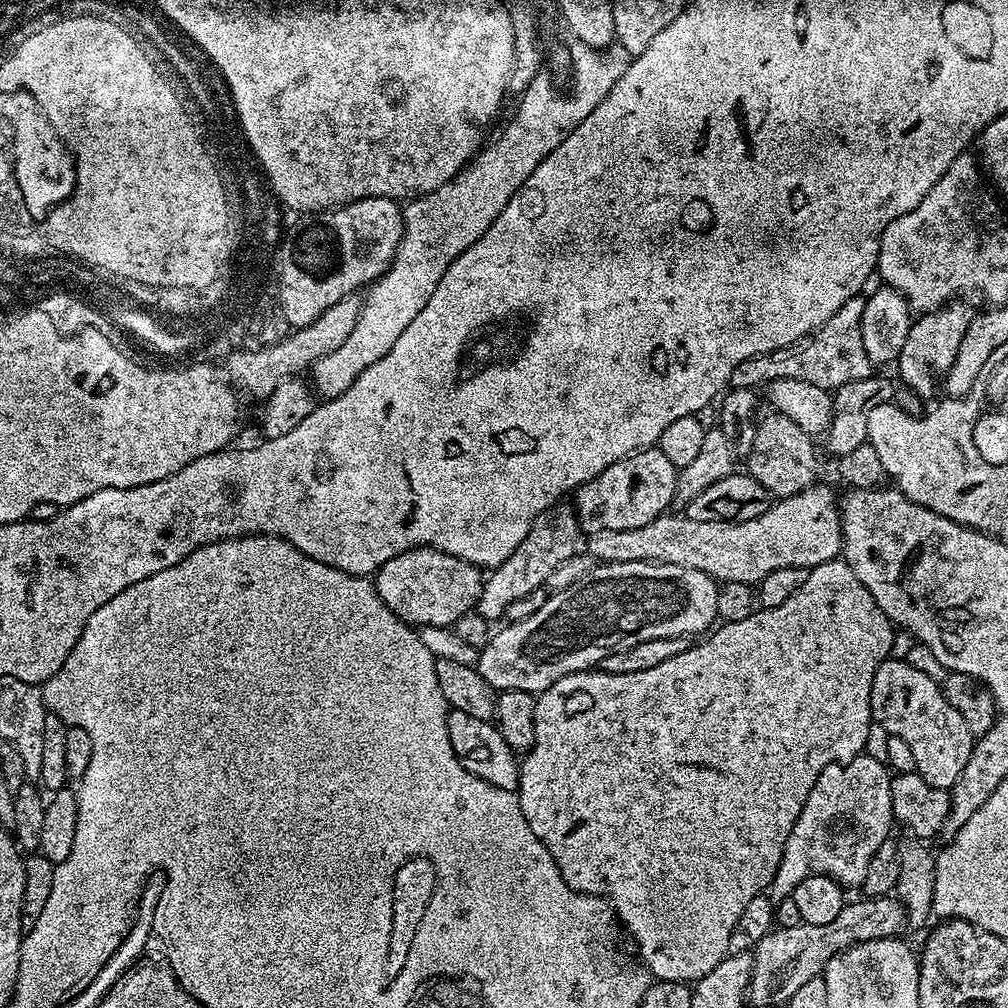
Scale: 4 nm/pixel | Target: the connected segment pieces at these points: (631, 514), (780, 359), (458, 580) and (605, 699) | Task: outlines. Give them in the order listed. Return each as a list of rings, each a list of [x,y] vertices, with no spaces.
[[[653,446],[622,457],[606,466],[602,474],[593,476],[582,487],[575,489],[574,516],[585,533],[606,530],[634,530],[665,515],[676,500],[678,469],[659,447]]]
[[[852,296],[814,334],[809,334],[789,348],[780,348],[755,360],[743,360],[731,372],[729,385],[732,388],[758,388],[776,379],[796,379],[818,386],[826,391],[840,388],[848,381],[861,380],[873,375],[872,359],[862,346],[860,319],[865,297]]]
[[[430,547],[398,554],[374,574],[376,593],[393,614],[413,626],[429,624],[439,628],[455,625],[456,620],[475,609],[485,581],[475,564]]]
[[[837,558],[811,569],[806,582],[802,582],[802,586],[798,586],[798,590],[794,590],[794,594],[790,594],[790,598],[786,602],[782,602],[782,606],[760,608],[754,614],[750,614],[750,618],[742,618],[742,622],[721,623],[719,627],[709,631],[703,639],[696,642],[701,642],[701,644],[693,643],[682,654],[669,658],[667,662],[662,662],[659,666],[654,666],[654,670],[638,670],[638,674],[610,674],[603,670],[575,672],[566,678],[558,678],[558,682],[554,682],[554,686],[550,686],[545,692],[536,696],[536,705],[532,707],[533,745],[527,752],[523,753],[520,760],[518,795],[522,814],[526,818],[530,830],[534,830],[534,834],[542,842],[542,846],[546,846],[546,850],[550,850],[550,854],[566,883],[574,890],[585,892],[591,896],[601,896],[603,900],[607,900],[612,911],[616,913],[623,931],[627,935],[629,932],[633,942],[640,947],[641,957],[639,956],[639,959],[656,980],[695,982],[702,979],[706,974],[710,974],[710,970],[714,970],[714,966],[718,966],[718,962],[722,962],[725,956],[729,955],[730,934],[734,930],[738,918],[742,915],[742,910],[746,910],[746,902],[750,902],[750,898],[761,895],[767,889],[764,887],[780,872],[786,838],[790,838],[790,830],[794,830],[794,822],[798,822],[798,814],[802,814],[802,806],[806,806],[806,798],[810,798],[810,790],[814,790],[814,782],[818,782],[818,774],[822,774],[822,770],[826,770],[826,766],[844,764],[847,760],[853,760],[855,756],[859,756],[865,751],[864,743],[868,740],[868,727],[873,727],[874,724],[872,707],[870,706],[870,690],[878,666],[883,660],[889,659],[893,633],[892,621],[878,606],[878,602],[874,602],[870,590],[866,590],[866,586],[862,586],[862,582],[858,582],[858,574],[854,574],[854,570],[850,570],[850,566],[843,558]]]

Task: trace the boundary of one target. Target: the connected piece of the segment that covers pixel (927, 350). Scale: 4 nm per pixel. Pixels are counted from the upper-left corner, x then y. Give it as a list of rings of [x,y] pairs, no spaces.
[[[960,298],[953,299],[947,306],[917,315],[912,321],[906,342],[902,342],[902,350],[894,361],[894,368],[900,371],[901,382],[916,396],[928,396],[935,388],[937,391],[938,378],[950,370],[954,354],[958,354],[962,334],[966,334],[966,326],[970,326],[974,315],[974,309],[962,301]]]

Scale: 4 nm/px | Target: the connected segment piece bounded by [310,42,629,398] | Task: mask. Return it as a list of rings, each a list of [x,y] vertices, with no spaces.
[[[579,42],[573,45],[573,48],[570,48],[572,96],[556,96],[556,88],[548,84],[547,75],[541,74],[534,77],[524,87],[524,91],[519,93],[517,100],[520,101],[516,104],[516,113],[509,118],[508,125],[501,130],[500,137],[493,142],[492,148],[485,147],[477,152],[467,167],[461,170],[453,180],[442,185],[438,191],[427,192],[424,196],[409,199],[403,205],[404,237],[400,240],[392,265],[367,289],[368,297],[365,300],[363,298],[359,305],[359,312],[349,337],[336,349],[322,354],[310,367],[311,383],[319,395],[321,392],[321,397],[331,398],[342,394],[356,381],[358,374],[366,370],[366,366],[378,362],[378,358],[387,354],[390,346],[394,346],[398,334],[402,334],[402,330],[406,330],[406,326],[410,326],[410,322],[418,316],[418,310],[426,306],[430,294],[434,294],[434,286],[438,286],[450,262],[454,262],[456,256],[461,256],[467,248],[474,246],[474,242],[482,238],[482,234],[486,234],[486,230],[490,230],[494,218],[498,218],[498,214],[506,210],[510,198],[514,198],[522,182],[526,182],[526,178],[534,174],[536,167],[564,141],[564,137],[571,132],[572,128],[578,126],[578,122],[582,122],[582,118],[586,118],[586,114],[590,114],[590,110],[594,110],[594,106],[598,106],[598,102],[606,98],[606,94],[610,94],[614,82],[618,82],[618,78],[628,68],[629,57],[623,51],[602,51]]]

